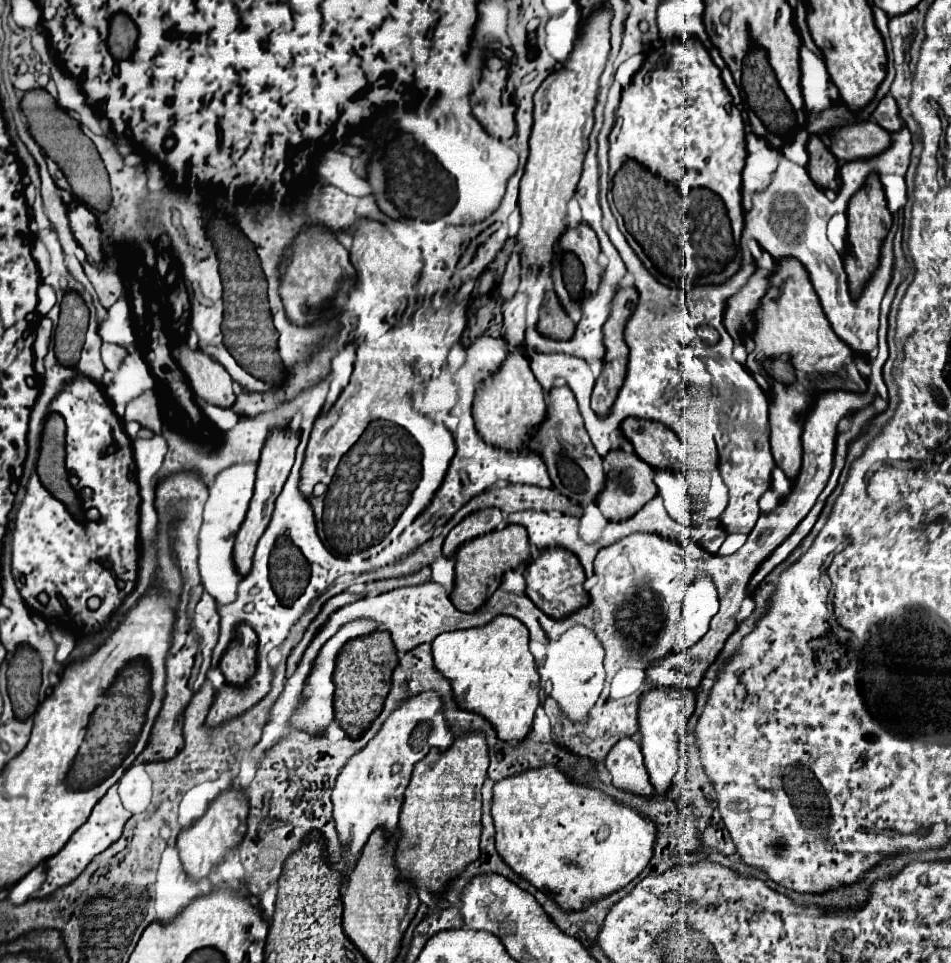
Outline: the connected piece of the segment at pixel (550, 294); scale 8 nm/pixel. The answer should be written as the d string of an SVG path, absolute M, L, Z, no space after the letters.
M547 290L539 308L537 330L541 330L541 334L545 336L563 340L567 336L573 336L573 328L575 328L575 322L563 310L557 294L553 290Z

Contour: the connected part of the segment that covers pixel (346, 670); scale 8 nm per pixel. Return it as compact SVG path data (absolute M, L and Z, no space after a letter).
M377 630L373 634L357 636L345 642L337 656L333 684L335 684L335 722L349 732L349 736L359 736L373 716L381 712L381 702L389 692L389 680L393 668L397 666L397 650L393 646L391 634L387 630Z

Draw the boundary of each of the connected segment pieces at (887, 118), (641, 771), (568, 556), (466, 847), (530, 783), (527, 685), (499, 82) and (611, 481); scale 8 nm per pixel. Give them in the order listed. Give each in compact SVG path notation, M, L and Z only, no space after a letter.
M887 94L887 96L877 104L877 108L875 108L875 112L873 112L873 120L875 120L881 128L885 128L885 130L889 130L889 132L893 132L893 130L897 130L897 128L903 126L901 120L899 120L899 116L897 116L897 104L895 104L895 100L893 100L891 94Z
M623 736L607 754L605 768L613 776L613 784L621 790L629 792L653 792L653 786L649 782L649 774L643 766L643 756L639 744Z
M561 546L539 550L539 554L525 564L523 576L527 582L527 590L525 590L527 596L549 616L567 616L569 612L575 612L589 602L589 596L583 588L585 582L583 566L573 552Z
M465 732L457 736L447 750L433 748L421 762L415 764L399 818L401 838L397 846L397 866L401 874L411 878L417 886L425 886L429 892L437 894L443 890L447 880L455 878L469 862L473 862L479 856L481 786L483 780L487 778L487 768L489 768L489 748L483 732Z
M547 764L499 780L493 788L491 814L495 820L495 842L501 858L535 888L555 894L553 898L565 910L579 910L589 904L589 900L627 886L647 868L657 838L657 824L653 820L641 816L637 810L599 788L573 782L557 764Z
M507 614L495 616L477 628L443 632L433 640L435 666L451 680L457 704L485 716L503 740L523 740L525 734L529 734L535 708L543 696L533 654L527 644L527 626Z
M505 66L499 72L483 68L477 86L471 92L471 108L475 118L497 138L511 138L515 134L515 106L509 98L503 98L505 76Z
M615 448L615 450L609 450L603 456L603 464L609 468L609 472L607 472L605 488L597 494L597 502L595 504L597 504L597 508L601 510L601 514L607 520L623 520L623 518L629 518L649 498L653 498L657 494L657 486L653 482L653 470L637 454L631 454L631 452L623 450L623 448Z

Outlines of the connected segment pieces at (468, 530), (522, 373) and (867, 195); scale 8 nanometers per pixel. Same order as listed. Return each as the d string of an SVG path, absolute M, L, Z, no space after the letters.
M495 506L471 512L449 532L443 544L443 554L447 558L453 558L453 552L457 550L457 544L461 544L461 540L469 540L469 536L479 536L481 532L489 532L493 528L501 528L499 524L501 524L501 510Z
M509 350L503 364L481 380L473 400L473 418L483 440L509 450L527 448L533 428L545 418L545 406L543 388L537 384L529 360L519 350Z
M873 174L867 178L865 186L861 186L859 192L853 194L847 208L847 250L843 254L843 268L847 272L849 290L853 292L853 296L857 296L861 284L869 278L869 272L873 272L873 268L877 266L877 252L889 226L891 226L891 212L887 208L885 192L879 182L879 176Z

